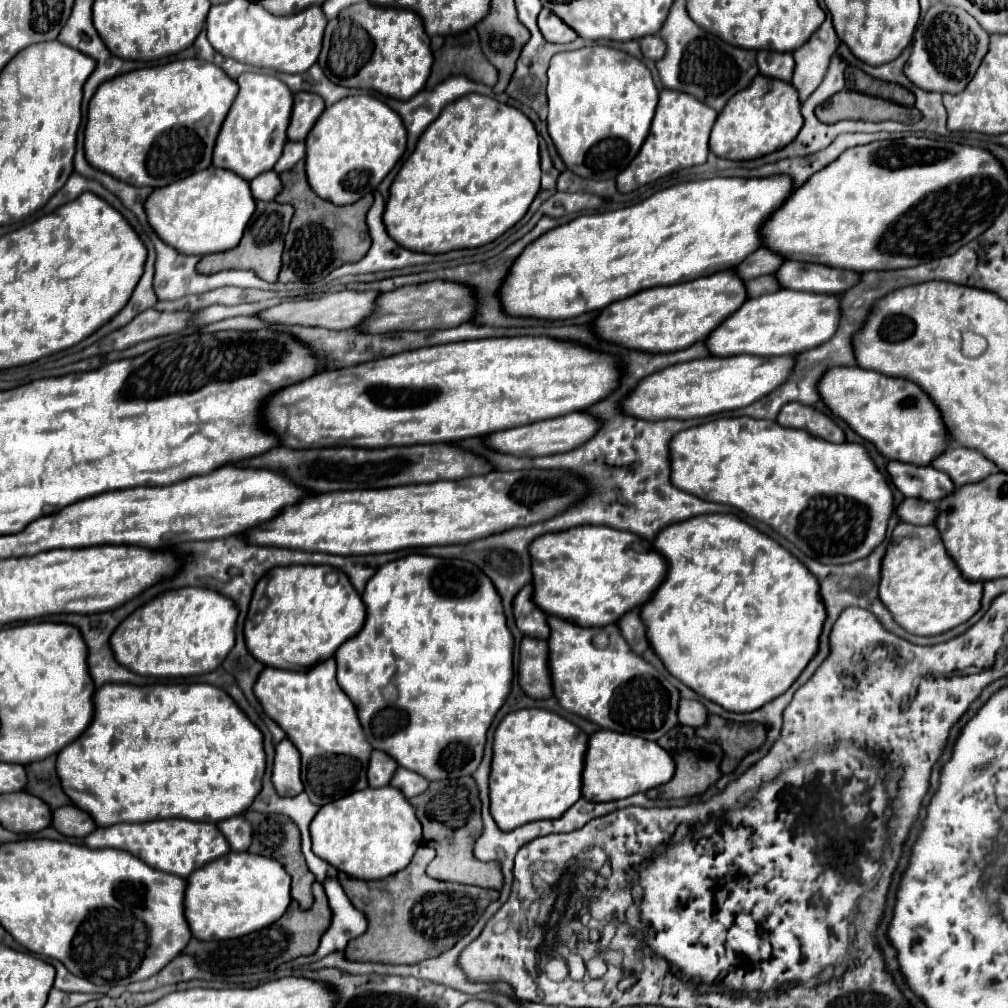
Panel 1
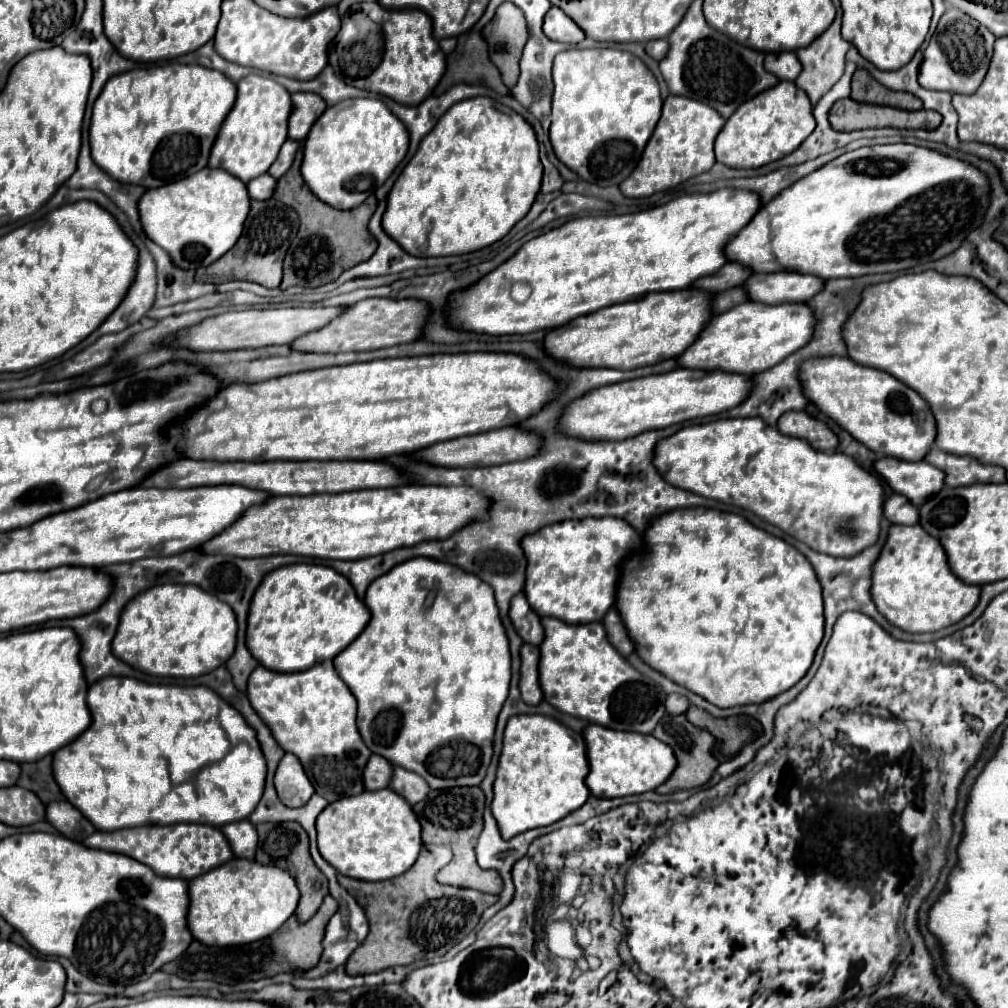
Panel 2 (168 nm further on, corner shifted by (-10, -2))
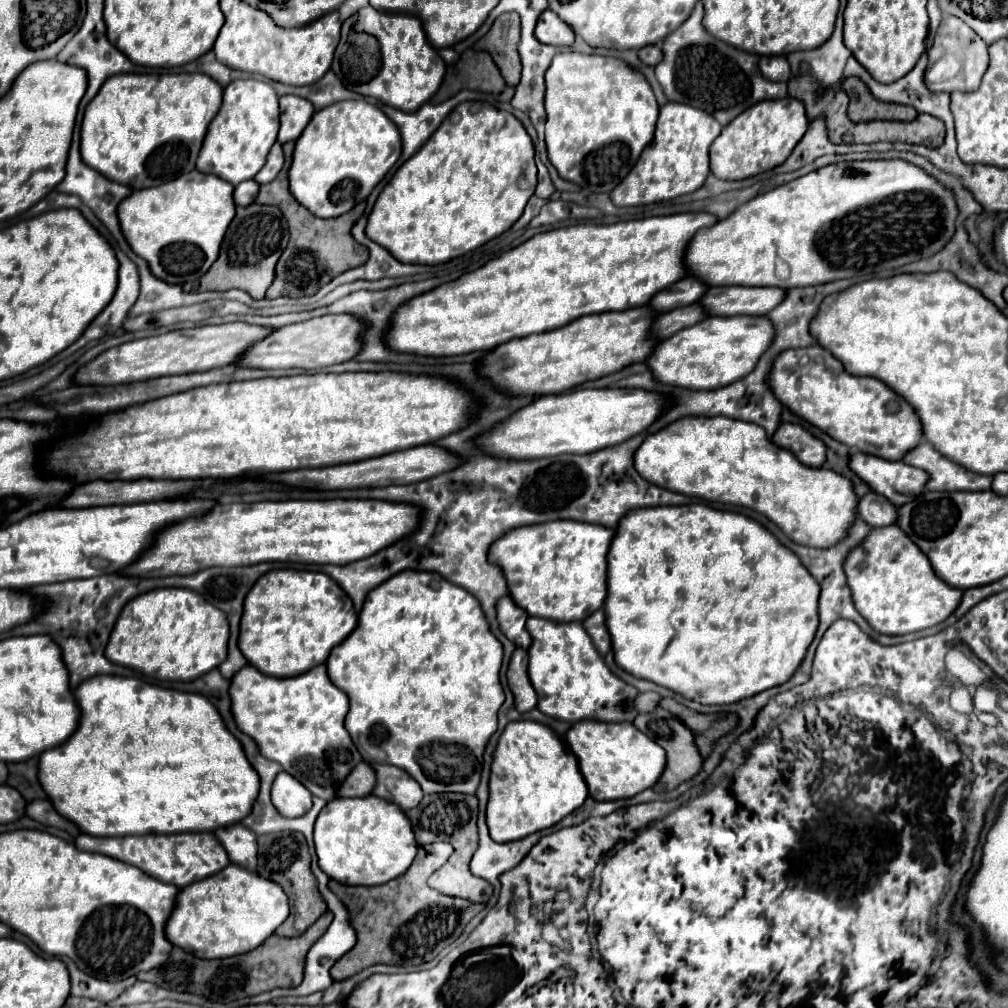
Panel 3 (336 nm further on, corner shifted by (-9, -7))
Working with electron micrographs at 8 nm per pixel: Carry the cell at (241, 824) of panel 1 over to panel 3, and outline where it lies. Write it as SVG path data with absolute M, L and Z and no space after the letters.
M233 824L227 828L215 830L217 840L229 854L229 860L247 870L255 870L257 866L257 836L245 828L243 824Z

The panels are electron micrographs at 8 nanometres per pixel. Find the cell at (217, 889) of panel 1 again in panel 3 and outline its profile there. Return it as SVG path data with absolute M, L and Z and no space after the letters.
M229 864L221 872L179 890L175 908L165 926L165 932L167 932L165 936L167 940L173 940L173 946L183 948L185 952L191 952L193 956L201 956L205 960L231 958L231 956L239 956L239 954L255 950L279 928L279 924L285 922L287 916L289 916L289 902L279 884L273 884L271 880L265 880L257 876L255 872L249 872L237 864Z

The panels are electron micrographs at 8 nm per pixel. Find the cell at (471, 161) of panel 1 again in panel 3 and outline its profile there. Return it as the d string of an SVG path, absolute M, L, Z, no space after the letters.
M463 102L417 150L417 156L399 166L381 190L367 218L365 234L385 250L393 252L401 262L441 264L463 256L465 252L503 234L523 214L523 208L533 196L537 184L533 156L533 142L523 124L511 112L499 110L489 102Z

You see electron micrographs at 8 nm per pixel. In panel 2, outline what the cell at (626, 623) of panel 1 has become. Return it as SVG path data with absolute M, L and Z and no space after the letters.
M612 607L612 609L606 613L606 617L604 617L604 627L606 627L606 631L608 631L610 643L614 643L614 647L616 647L618 651L622 651L624 657L636 653L636 643L630 639L628 629L626 629L626 625L624 625L624 621L622 621L622 617L620 617L620 613L618 613L616 607Z

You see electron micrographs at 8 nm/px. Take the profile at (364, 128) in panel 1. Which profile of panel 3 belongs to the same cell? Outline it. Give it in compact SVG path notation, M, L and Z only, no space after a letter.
M343 100L313 114L295 142L289 192L319 218L335 218L363 202L401 156L397 126L365 100Z

